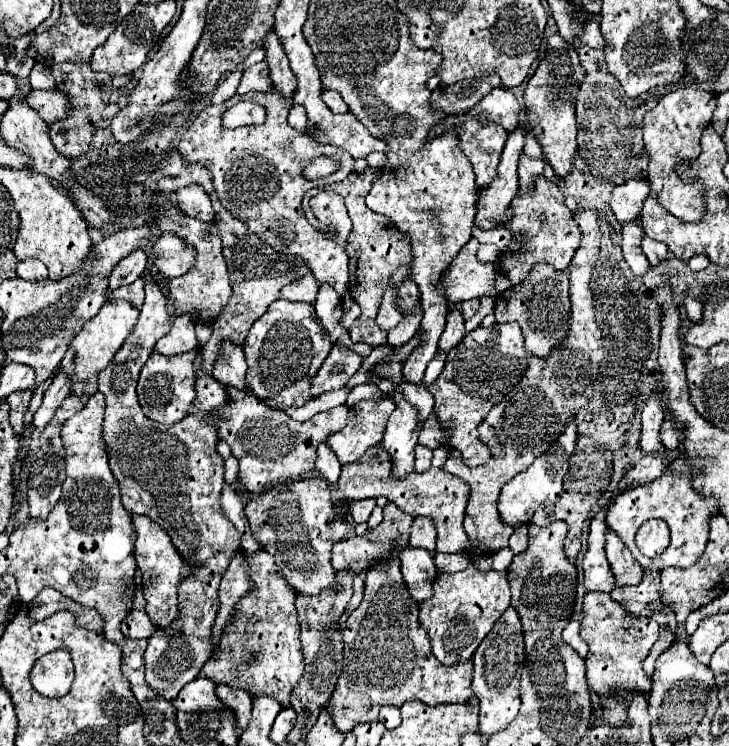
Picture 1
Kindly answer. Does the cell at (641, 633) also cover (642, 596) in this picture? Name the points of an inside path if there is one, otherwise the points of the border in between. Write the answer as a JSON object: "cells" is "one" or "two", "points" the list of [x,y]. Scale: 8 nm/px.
{"cells":"two","points":[[637,617],[653,618],[659,624],[658,641],[649,651],[642,664],[646,676],[651,677]]}

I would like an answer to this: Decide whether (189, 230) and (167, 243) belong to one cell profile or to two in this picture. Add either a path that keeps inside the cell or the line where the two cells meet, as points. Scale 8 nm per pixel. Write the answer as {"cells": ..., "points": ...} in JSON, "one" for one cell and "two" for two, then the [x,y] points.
{"cells":"two","points":[[163,233],[180,235],[180,238],[184,238],[197,252],[194,267],[185,276],[166,280]]}

